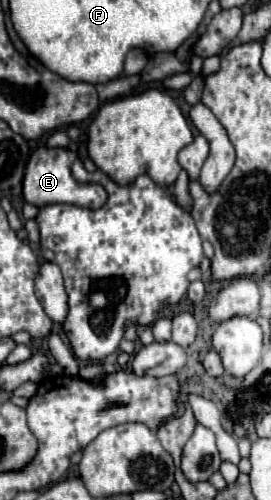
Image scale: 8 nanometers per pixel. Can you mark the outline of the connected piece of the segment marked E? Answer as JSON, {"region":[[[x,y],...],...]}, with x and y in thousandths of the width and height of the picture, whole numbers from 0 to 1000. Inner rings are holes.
{"region":[[[140,294],[96,334],[89,398],[133,414],[162,414],[170,406],[251,406],[251,410],[288,410],[288,414],[317,414],[317,418],[369,418],[391,406],[399,390],[369,370],[347,370],[347,366],[295,370],[273,362],[266,346],[258,346],[258,322],[273,314],[280,310],[258,306],[251,298]]]}

